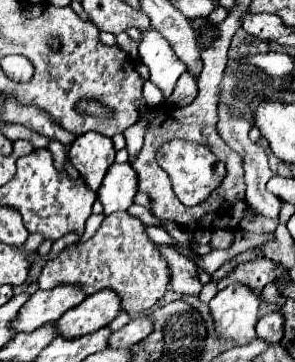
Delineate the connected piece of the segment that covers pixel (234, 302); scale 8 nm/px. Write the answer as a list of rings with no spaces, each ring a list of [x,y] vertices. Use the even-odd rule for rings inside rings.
[[[231,284],[225,290],[221,290],[209,302],[217,338],[229,346],[249,344],[251,338],[257,338],[257,308],[259,298],[251,288],[243,284]]]

